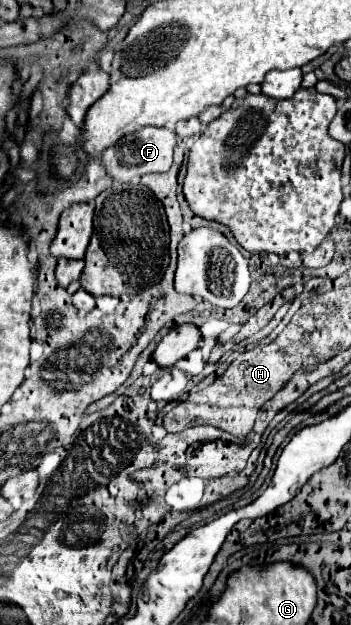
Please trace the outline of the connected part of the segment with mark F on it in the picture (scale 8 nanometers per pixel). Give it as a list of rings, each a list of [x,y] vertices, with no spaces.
[[[142,127],[136,135],[126,135],[116,147],[108,147],[102,157],[102,167],[116,181],[128,181],[130,177],[142,177],[144,173],[164,173],[172,165],[172,151],[176,145],[176,133],[164,127]]]

